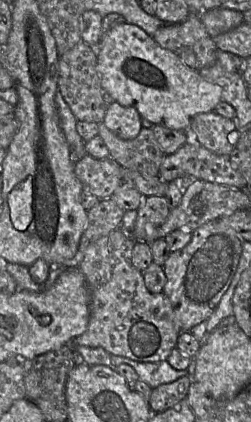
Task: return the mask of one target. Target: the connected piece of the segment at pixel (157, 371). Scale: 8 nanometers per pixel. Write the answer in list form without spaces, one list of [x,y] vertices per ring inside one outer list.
[[[116,355],[110,357],[114,365],[130,365],[136,371],[139,379],[147,383],[152,389],[162,384],[174,382],[182,376],[188,376],[187,370],[176,370],[166,360],[145,363]]]

